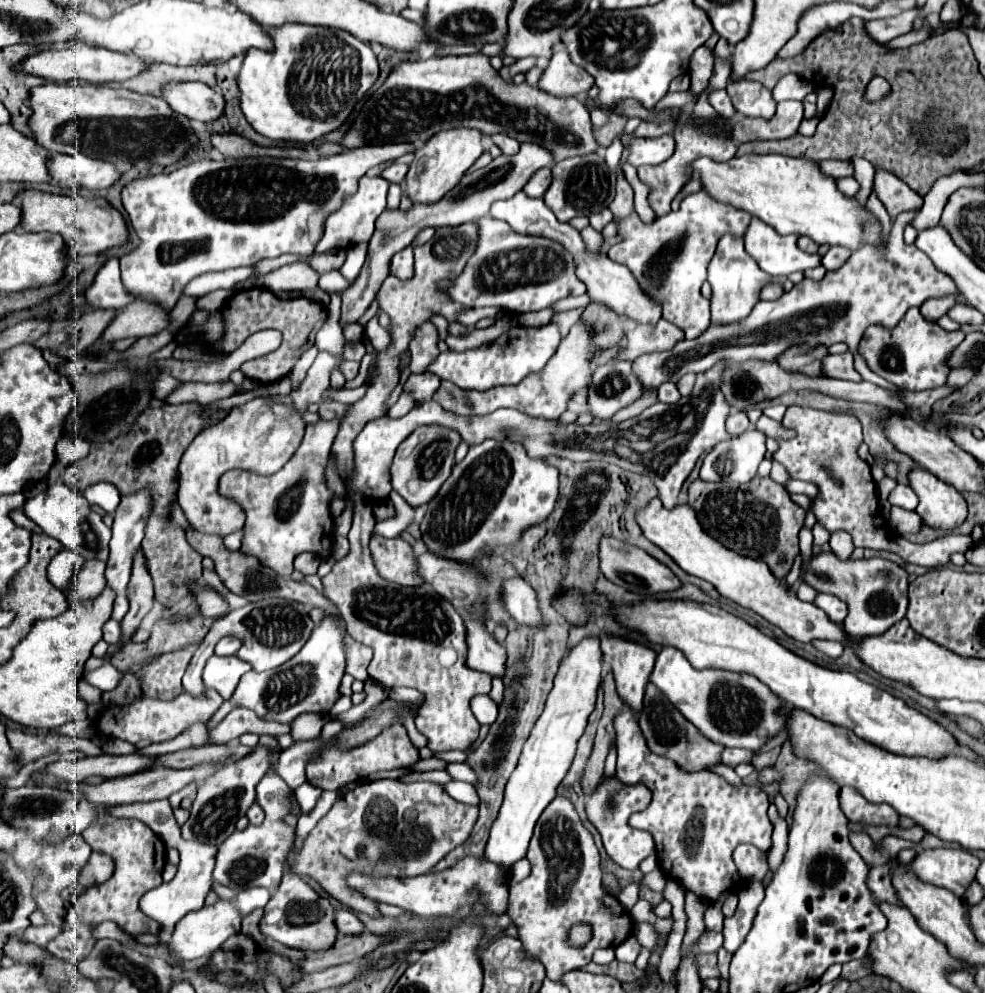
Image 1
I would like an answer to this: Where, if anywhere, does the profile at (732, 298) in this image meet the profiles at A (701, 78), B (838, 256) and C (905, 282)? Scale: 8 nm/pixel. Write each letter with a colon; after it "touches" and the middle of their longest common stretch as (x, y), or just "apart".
A: apart
B: apart
C: touches (735, 320)

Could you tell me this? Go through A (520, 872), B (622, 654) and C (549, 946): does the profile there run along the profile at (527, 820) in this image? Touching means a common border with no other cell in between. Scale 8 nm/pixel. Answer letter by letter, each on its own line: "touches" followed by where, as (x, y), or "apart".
A: touches (514, 863)
B: touches (602, 652)
C: touches (536, 823)

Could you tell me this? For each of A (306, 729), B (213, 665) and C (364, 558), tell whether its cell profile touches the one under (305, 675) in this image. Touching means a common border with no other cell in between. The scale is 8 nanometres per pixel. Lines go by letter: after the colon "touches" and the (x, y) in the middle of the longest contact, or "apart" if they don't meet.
A: touches (308, 712)
B: touches (237, 685)
C: touches (344, 622)

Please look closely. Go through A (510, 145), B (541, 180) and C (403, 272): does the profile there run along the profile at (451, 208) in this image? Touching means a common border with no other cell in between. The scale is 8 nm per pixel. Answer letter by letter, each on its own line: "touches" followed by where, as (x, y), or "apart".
A: touches (512, 154)
B: touches (534, 173)
C: touches (394, 255)

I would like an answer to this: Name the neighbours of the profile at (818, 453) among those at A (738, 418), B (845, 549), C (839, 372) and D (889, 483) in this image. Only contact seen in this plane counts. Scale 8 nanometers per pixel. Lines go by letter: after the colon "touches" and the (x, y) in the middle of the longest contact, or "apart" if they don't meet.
A: apart
B: touches (848, 534)
C: apart
D: touches (877, 493)

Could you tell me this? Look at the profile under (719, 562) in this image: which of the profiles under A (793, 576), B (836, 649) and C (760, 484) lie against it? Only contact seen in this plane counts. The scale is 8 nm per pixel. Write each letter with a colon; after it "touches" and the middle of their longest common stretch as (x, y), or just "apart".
A: touches (786, 585)
B: touches (827, 639)
C: touches (730, 549)

